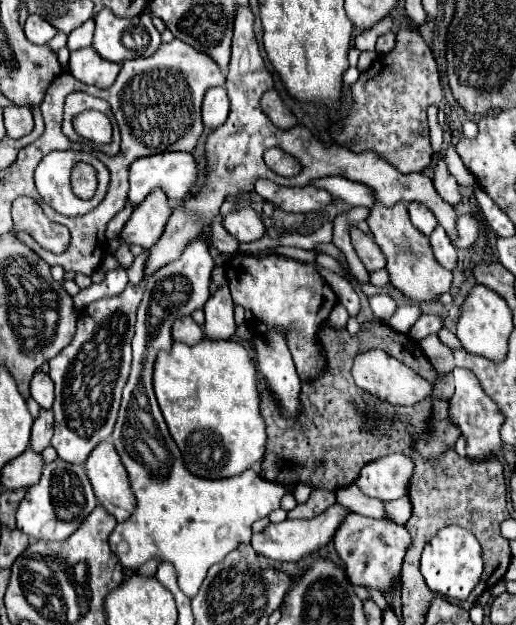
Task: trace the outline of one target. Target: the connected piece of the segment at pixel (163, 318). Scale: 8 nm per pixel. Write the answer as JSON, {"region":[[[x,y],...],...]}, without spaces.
{"region":[[[193,239],[175,263],[161,267],[159,271],[155,271],[155,275],[151,275],[151,279],[147,279],[145,295],[143,295],[143,301],[137,311],[137,325],[135,325],[135,337],[133,337],[133,367],[131,367],[129,381],[123,389],[119,419],[117,419],[115,431],[111,435],[113,445],[123,461],[123,465],[127,467],[131,487],[137,497],[137,509],[131,515],[131,519],[127,523],[119,523],[109,537],[111,551],[119,557],[125,571],[135,571],[149,559],[173,563],[179,589],[187,597],[197,595],[197,591],[207,575],[207,569],[211,565],[223,561],[225,555],[229,551],[233,551],[237,545],[251,541],[251,525],[257,519],[267,517],[271,511],[275,511],[281,505],[283,495],[287,493],[287,489],[279,487],[279,483],[259,479],[259,475],[253,469],[247,469],[243,475],[237,475],[237,477],[215,479],[215,481],[201,479],[201,477],[195,477],[193,473],[189,473],[187,467],[183,465],[181,451],[175,447],[175,441],[171,439],[169,431],[167,431],[165,419],[161,415],[161,409],[159,409],[155,393],[153,393],[153,365],[157,361],[157,355],[159,355],[159,351],[171,351],[173,323],[179,317],[191,315],[195,309],[203,309],[205,301],[209,299],[209,281],[211,281],[213,268],[214,259],[209,253],[209,247],[203,241]]]}

